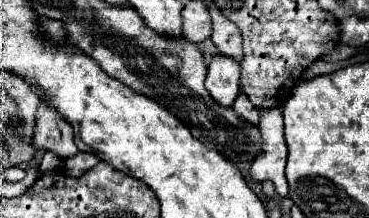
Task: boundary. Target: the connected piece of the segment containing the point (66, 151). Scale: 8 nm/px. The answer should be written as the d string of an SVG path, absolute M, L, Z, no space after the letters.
M42 102L38 108L38 120L36 120L36 128L34 128L34 144L40 150L54 152L62 160L78 154L70 124L54 108L46 106L46 102Z

